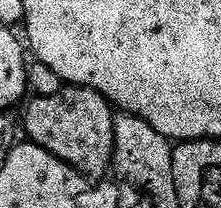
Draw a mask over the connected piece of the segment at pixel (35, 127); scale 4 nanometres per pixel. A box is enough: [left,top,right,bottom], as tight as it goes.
[24,86,115,178]

